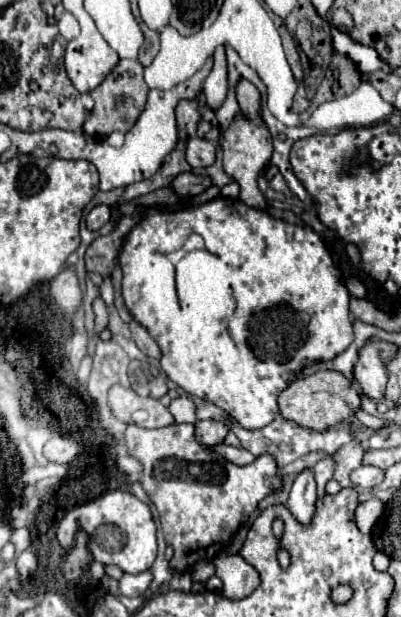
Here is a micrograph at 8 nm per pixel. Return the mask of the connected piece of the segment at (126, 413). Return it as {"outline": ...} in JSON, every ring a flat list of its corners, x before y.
{"outline":[[112,386,108,392,108,406,112,414,126,424,144,428,164,428,174,424,172,414,160,404,160,400,142,398,132,388]]}

